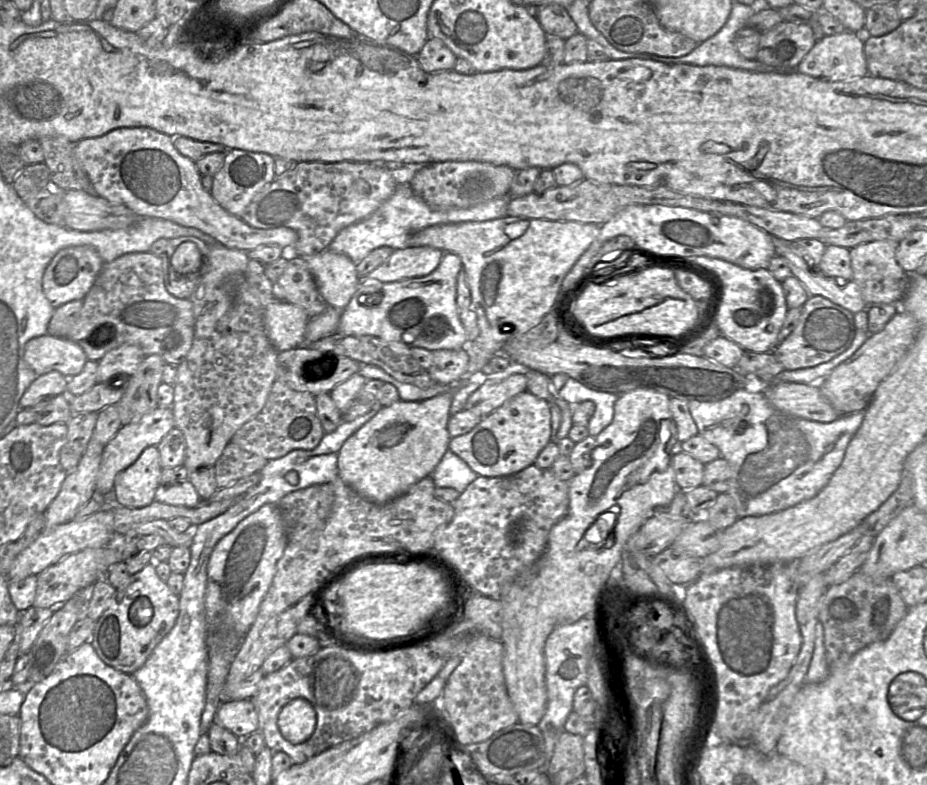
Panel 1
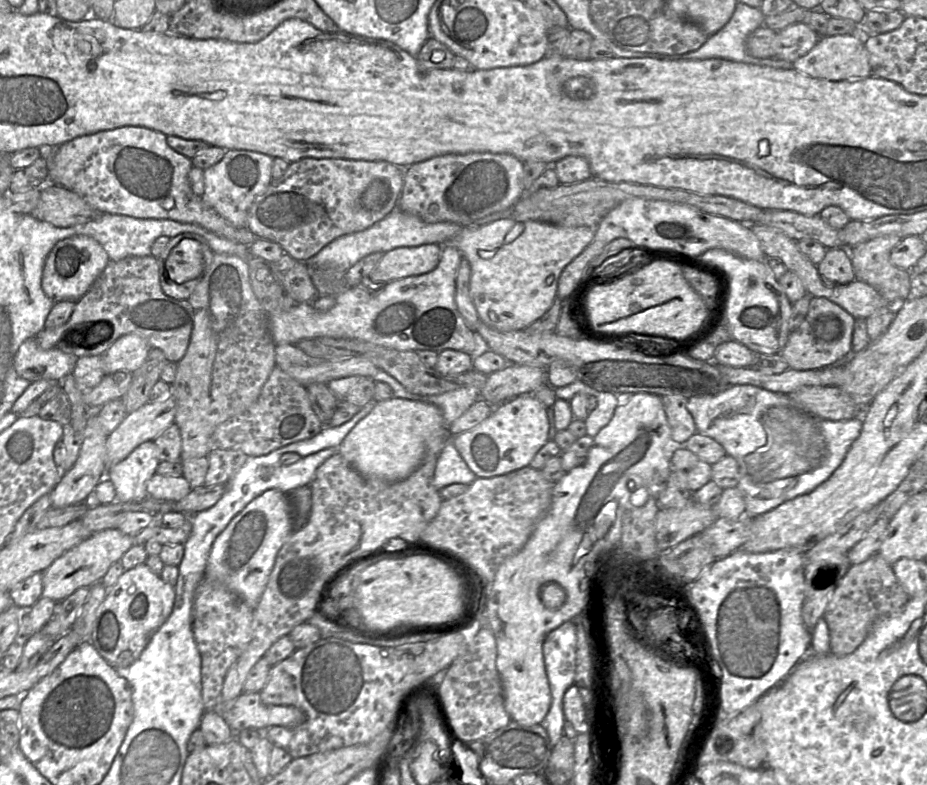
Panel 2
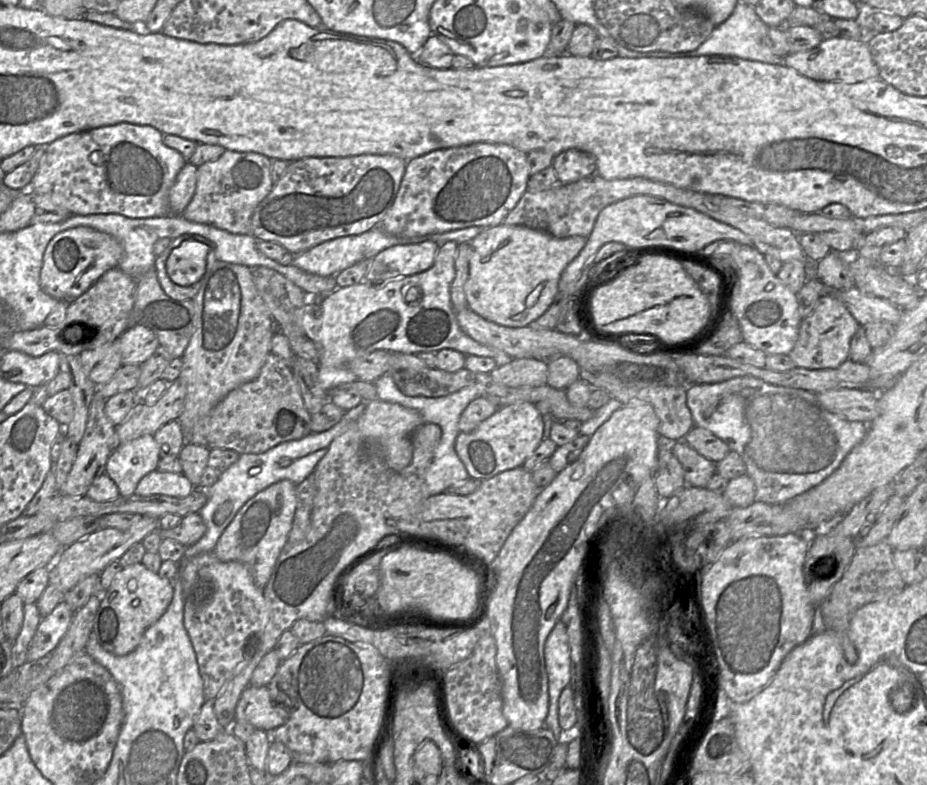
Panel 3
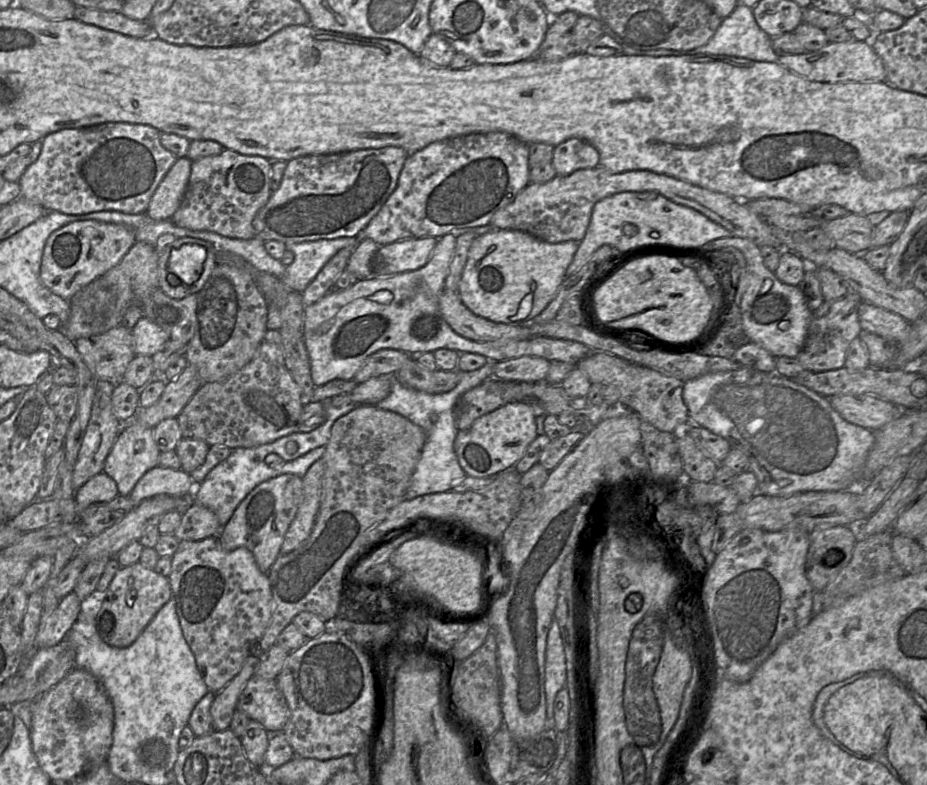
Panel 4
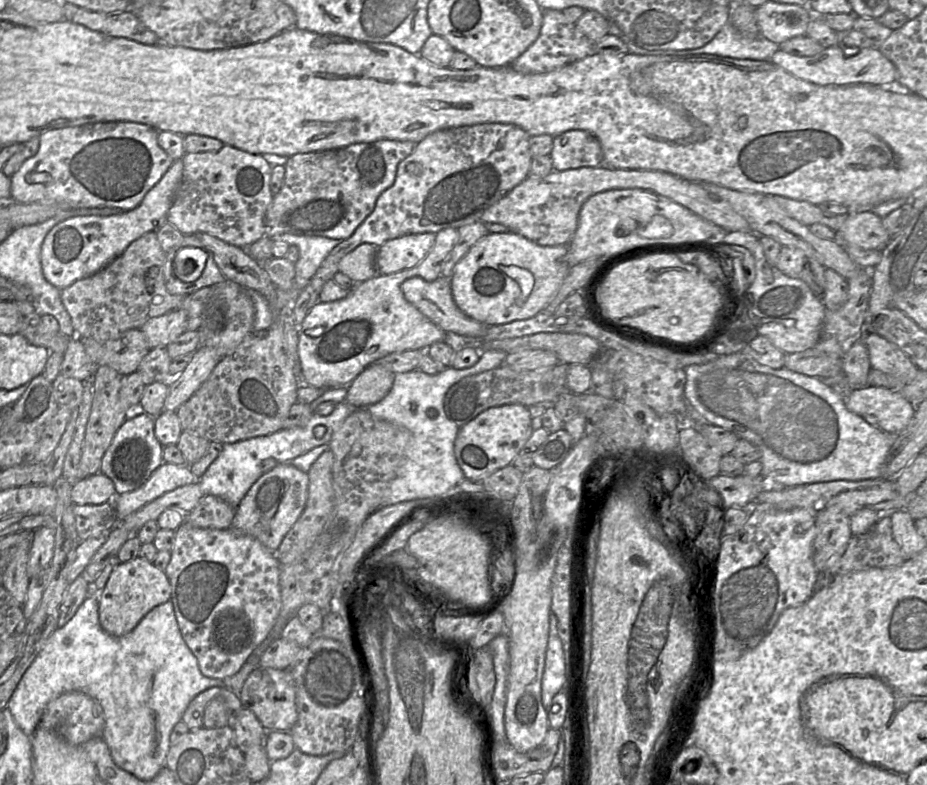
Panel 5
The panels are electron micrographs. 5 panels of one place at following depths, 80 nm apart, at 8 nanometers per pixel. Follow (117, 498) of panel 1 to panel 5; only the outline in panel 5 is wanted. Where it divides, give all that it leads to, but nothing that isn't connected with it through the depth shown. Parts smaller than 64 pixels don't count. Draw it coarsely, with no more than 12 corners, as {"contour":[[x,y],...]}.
{"contour":[[133,411],[100,473],[116,494],[143,486],[162,464],[154,417]]}

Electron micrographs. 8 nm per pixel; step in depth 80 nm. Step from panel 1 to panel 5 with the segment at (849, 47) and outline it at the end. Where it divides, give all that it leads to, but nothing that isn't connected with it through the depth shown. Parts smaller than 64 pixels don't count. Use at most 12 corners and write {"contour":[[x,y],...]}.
{"contour":[[844,46],[814,56],[777,49],[770,61],[817,85],[897,81],[877,47],[846,56]]}

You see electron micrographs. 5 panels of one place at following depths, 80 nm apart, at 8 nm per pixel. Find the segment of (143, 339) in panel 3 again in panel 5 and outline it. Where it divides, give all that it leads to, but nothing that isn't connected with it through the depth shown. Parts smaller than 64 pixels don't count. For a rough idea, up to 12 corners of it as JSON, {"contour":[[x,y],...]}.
{"contour":[[177,309],[149,319],[140,329],[151,349],[167,347],[187,331]]}

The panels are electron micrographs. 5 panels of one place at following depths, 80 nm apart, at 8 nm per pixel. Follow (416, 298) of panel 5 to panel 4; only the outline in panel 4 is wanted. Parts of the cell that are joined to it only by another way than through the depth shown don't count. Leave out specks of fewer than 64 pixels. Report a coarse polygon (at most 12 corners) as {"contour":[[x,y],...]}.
{"contour":[[447,288],[439,310],[458,335],[475,342],[526,340],[526,326],[477,316]]}

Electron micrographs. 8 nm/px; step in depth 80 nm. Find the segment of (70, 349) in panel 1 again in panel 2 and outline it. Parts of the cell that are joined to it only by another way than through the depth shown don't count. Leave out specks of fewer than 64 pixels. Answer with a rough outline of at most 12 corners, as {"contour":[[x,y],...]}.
{"contour":[[34,338],[19,347],[14,367],[31,383],[62,382],[78,357],[42,349]]}

